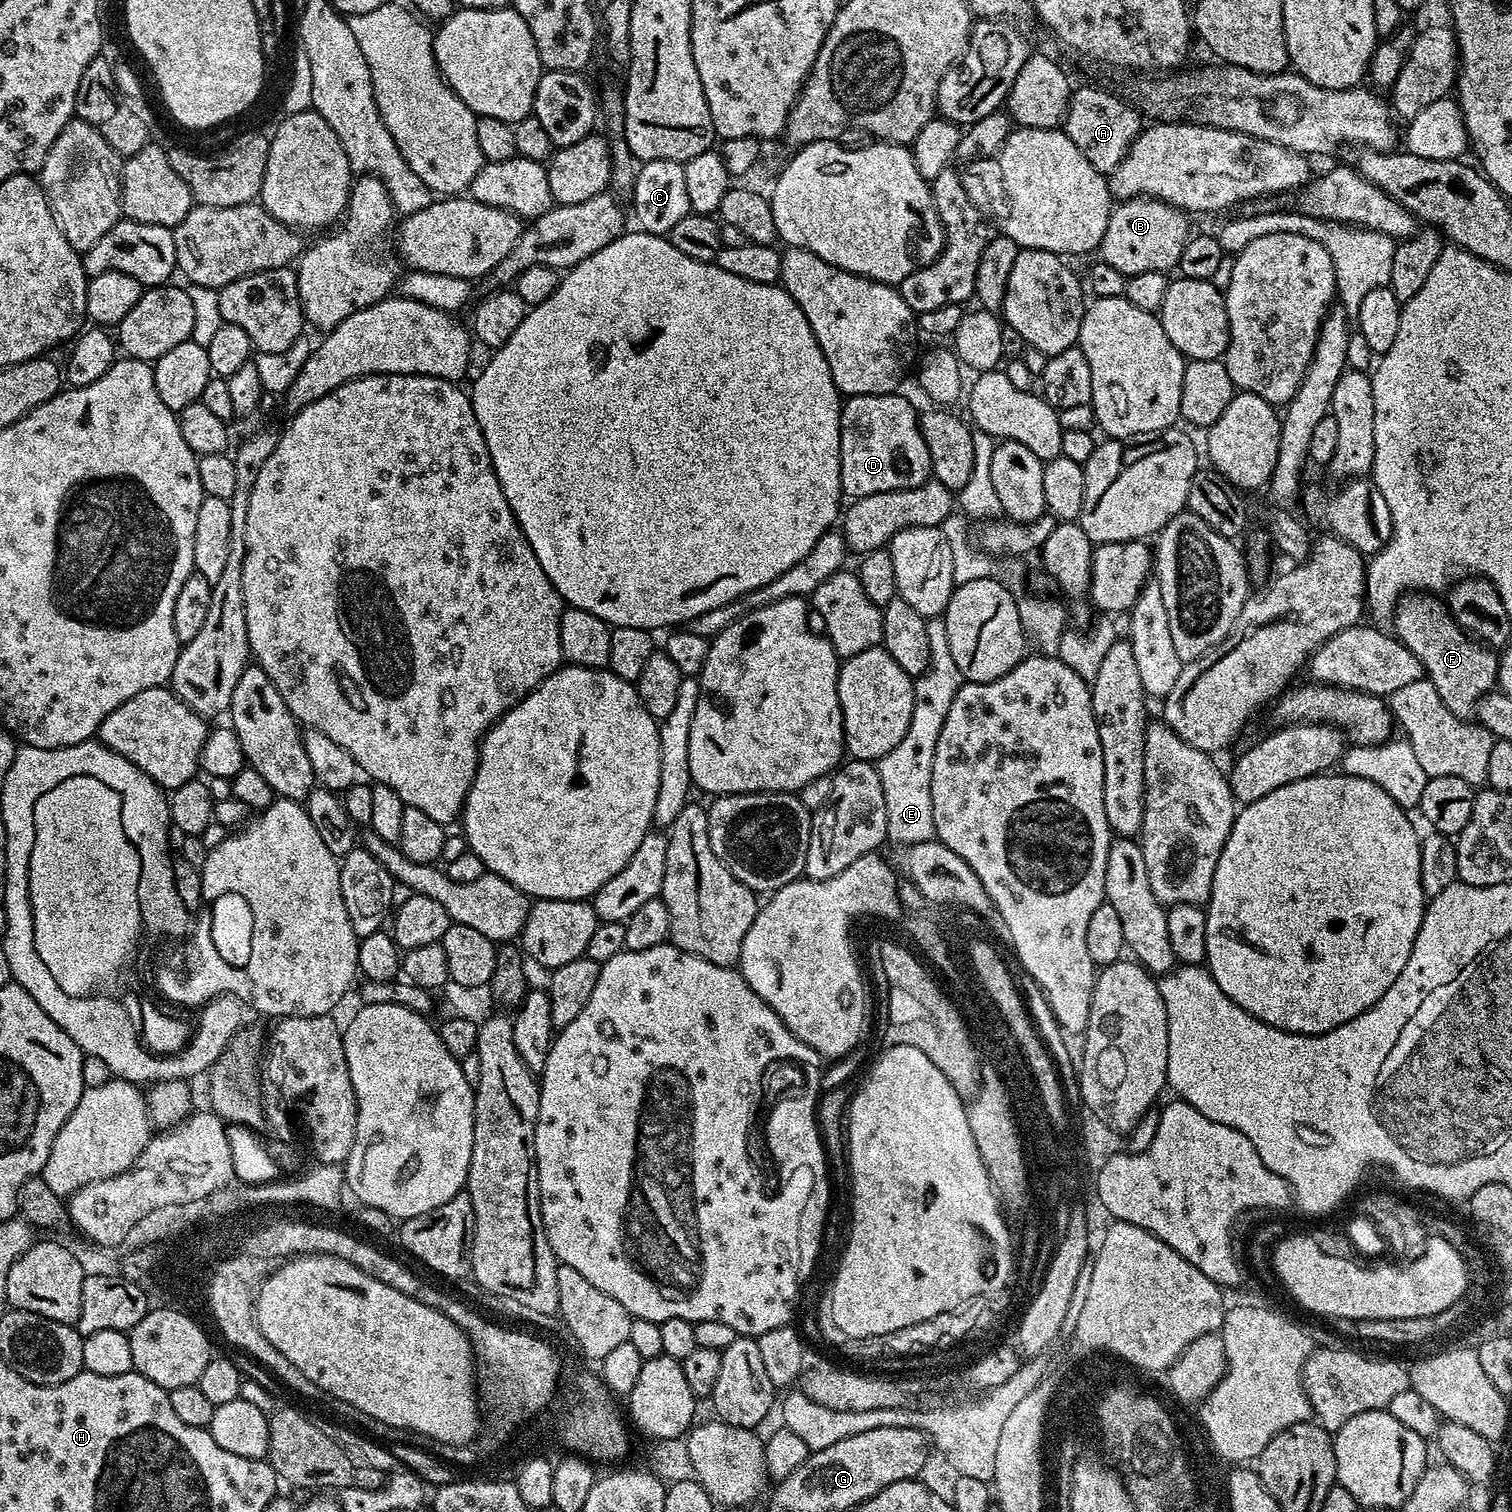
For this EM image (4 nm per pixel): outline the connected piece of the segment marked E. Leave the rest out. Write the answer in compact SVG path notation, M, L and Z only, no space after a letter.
M929 619L928 633L932 657L927 670L914 680L914 714L910 718L910 730L906 730L906 738L876 764L878 778L882 778L882 794L886 794L888 840L903 846L921 844L936 835L934 798L930 798L934 750L938 746L938 734L942 734L942 722L946 722L946 714L950 714L950 702L954 702L954 694L966 683L962 670L958 670L950 654L943 619Z

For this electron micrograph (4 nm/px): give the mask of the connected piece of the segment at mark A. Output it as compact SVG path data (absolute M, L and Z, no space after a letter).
M1077 87L1068 99L1062 130L1070 138L1070 142L1074 142L1074 146L1078 146L1082 154L1086 154L1094 170L1111 174L1128 153L1132 139L1140 133L1141 127L1141 113L1133 108L1123 95L1116 93L1115 96L1114 93L1103 92L1100 88Z

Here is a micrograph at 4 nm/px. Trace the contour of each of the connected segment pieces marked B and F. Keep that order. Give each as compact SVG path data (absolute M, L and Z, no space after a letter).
M1147 196L1119 201L1106 222L1106 234L1102 234L1098 249L1099 259L1114 266L1114 270L1122 270L1127 277L1146 270L1171 273L1182 258L1183 248L1190 237L1188 220L1180 209Z
M1412 590L1396 601L1390 621L1391 627L1396 627L1394 636L1401 640L1409 650L1422 662L1424 675L1438 690L1438 695L1452 714L1468 718L1476 711L1476 704L1486 693L1496 688L1498 672L1498 656L1493 649L1483 645L1479 640L1472 639L1463 628L1459 628L1452 613L1448 611L1445 601L1424 590Z

